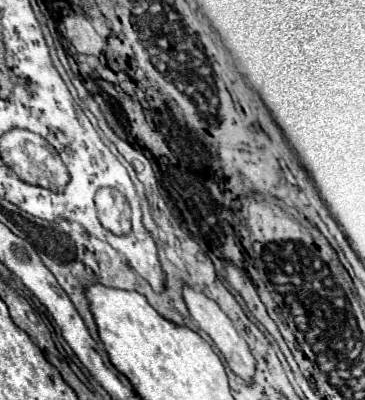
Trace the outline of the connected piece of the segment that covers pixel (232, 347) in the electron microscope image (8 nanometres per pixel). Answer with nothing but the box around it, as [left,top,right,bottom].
[182,284,254,380]

